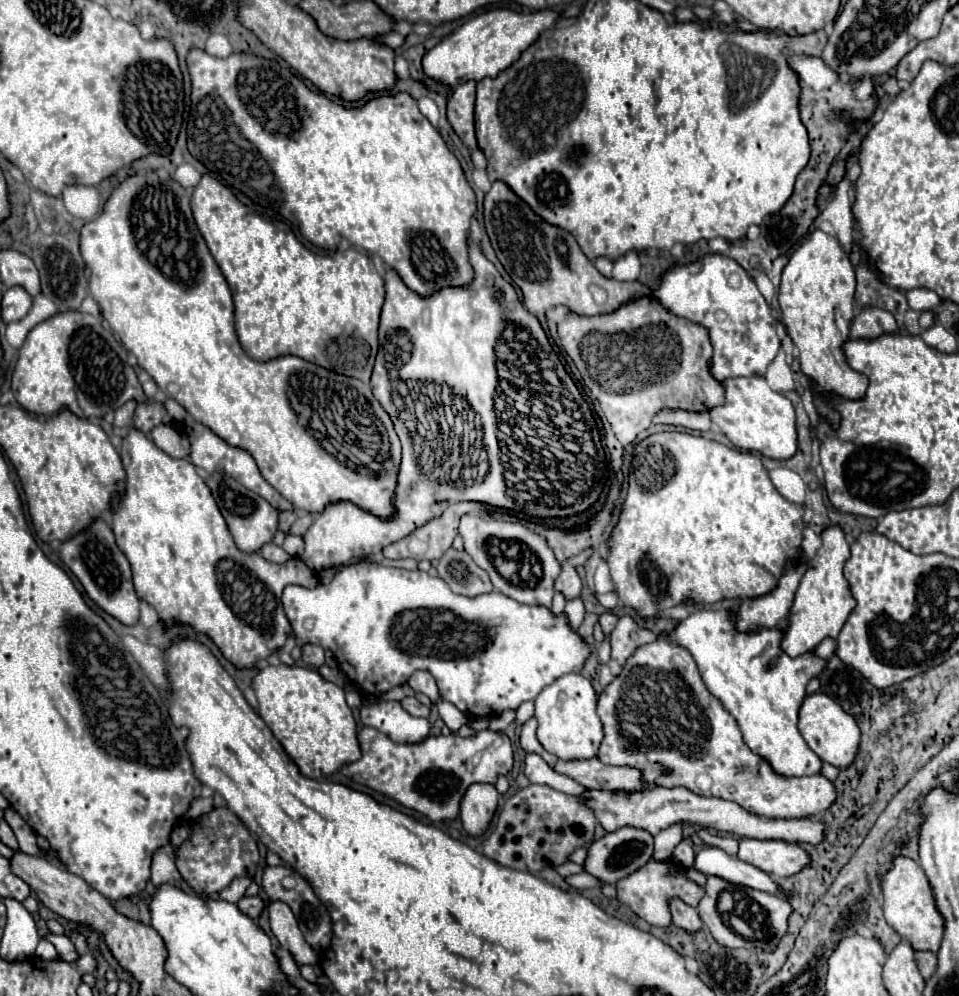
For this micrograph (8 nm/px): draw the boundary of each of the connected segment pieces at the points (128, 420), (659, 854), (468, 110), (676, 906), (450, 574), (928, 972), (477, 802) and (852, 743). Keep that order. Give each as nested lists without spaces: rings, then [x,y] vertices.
[[[134,400],[126,402],[124,406],[120,406],[120,408],[116,410],[114,426],[130,426],[130,424],[132,424],[132,416],[134,416],[134,410],[136,410],[136,402],[134,402]]]
[[[676,824],[676,826],[670,826],[670,828],[662,830],[654,838],[654,856],[652,856],[652,860],[670,860],[672,850],[678,842],[682,842],[682,824]]]
[[[474,80],[456,86],[448,96],[448,122],[470,150],[478,148],[474,136],[474,98],[476,98]]]
[[[680,898],[668,900],[668,906],[670,906],[672,922],[674,922],[676,926],[680,926],[680,928],[684,928],[684,930],[688,930],[688,932],[696,932],[696,930],[702,928],[702,920],[700,920],[698,912],[696,912],[692,906],[684,904]]]
[[[448,548],[438,560],[438,576],[450,586],[452,592],[464,596],[478,596],[492,592],[492,582],[488,574],[466,554],[454,548]]]
[[[914,952],[914,958],[916,958],[916,966],[920,974],[924,976],[924,980],[928,980],[936,970],[936,954],[934,952]]]
[[[472,784],[460,800],[460,820],[468,834],[480,836],[486,832],[494,810],[498,806],[498,792],[492,784]]]
[[[814,692],[804,696],[798,712],[798,730],[806,740],[806,744],[820,756],[822,762],[828,762],[836,768],[848,768],[854,762],[860,742],[858,724],[824,692]]]

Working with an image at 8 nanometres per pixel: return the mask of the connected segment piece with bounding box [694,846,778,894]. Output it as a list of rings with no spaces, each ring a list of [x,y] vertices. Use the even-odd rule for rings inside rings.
[[[716,846],[702,848],[696,854],[694,868],[700,870],[702,874],[720,876],[732,884],[750,886],[750,888],[756,888],[762,892],[776,894],[776,890],[778,890],[776,882],[766,872],[762,872],[762,870],[754,868],[752,864],[746,864],[734,856],[728,856],[724,850],[720,850]]]

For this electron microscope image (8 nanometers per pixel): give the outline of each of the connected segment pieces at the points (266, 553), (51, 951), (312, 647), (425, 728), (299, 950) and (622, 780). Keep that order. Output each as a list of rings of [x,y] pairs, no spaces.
[[[270,542],[270,544],[266,544],[266,546],[262,546],[262,550],[260,550],[260,554],[266,558],[266,560],[270,560],[270,562],[276,562],[276,564],[284,564],[284,562],[288,562],[292,556],[288,556],[280,546],[276,546],[274,542]]]
[[[40,938],[40,944],[38,944],[38,948],[36,948],[36,956],[40,956],[40,958],[48,958],[48,960],[52,960],[54,956],[56,956],[58,952],[56,952],[56,948],[54,948],[54,944],[52,942],[48,942],[46,938]]]
[[[304,644],[302,646],[302,660],[312,668],[320,668],[324,664],[324,650],[316,644]]]
[[[380,701],[363,706],[360,720],[364,726],[376,728],[400,744],[414,744],[430,734],[429,720],[410,716],[397,701]]]
[[[272,902],[268,906],[268,916],[270,916],[270,928],[272,934],[278,938],[280,946],[284,950],[288,950],[298,966],[304,964],[316,964],[318,956],[316,952],[310,948],[310,944],[304,940],[298,922],[290,910],[288,904],[284,902]]]
[[[598,758],[592,760],[558,760],[554,770],[564,774],[584,788],[606,788],[606,790],[642,790],[642,774],[628,766],[606,766]]]

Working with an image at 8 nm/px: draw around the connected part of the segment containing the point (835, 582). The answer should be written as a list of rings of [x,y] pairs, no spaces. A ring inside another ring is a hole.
[[[840,526],[826,528],[822,532],[822,548],[812,558],[812,564],[810,564],[808,572],[804,574],[800,588],[796,590],[794,606],[790,610],[790,624],[784,628],[782,650],[788,656],[796,658],[808,650],[814,650],[824,638],[838,636],[840,628],[844,626],[844,620],[856,606],[854,596],[848,590],[848,582],[842,574],[842,568],[848,558],[850,558],[850,548],[848,548],[842,528]]]

